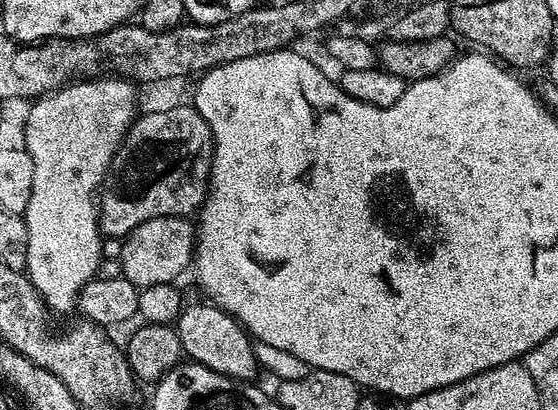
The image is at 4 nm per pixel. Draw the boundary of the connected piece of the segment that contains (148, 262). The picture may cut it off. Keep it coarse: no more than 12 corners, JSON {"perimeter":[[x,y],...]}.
{"perimeter":[[179,215],[124,236],[120,274],[139,289],[190,270],[195,227]]}

